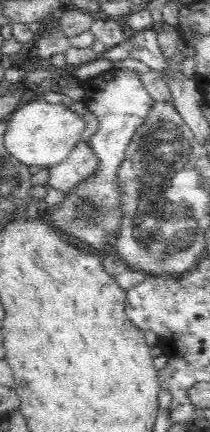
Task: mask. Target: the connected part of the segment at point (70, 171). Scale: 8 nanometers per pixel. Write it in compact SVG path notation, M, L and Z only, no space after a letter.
M79 140L63 162L48 168L50 173L48 185L69 193L74 187L81 185L81 182L96 174L98 162L99 159L91 145Z

